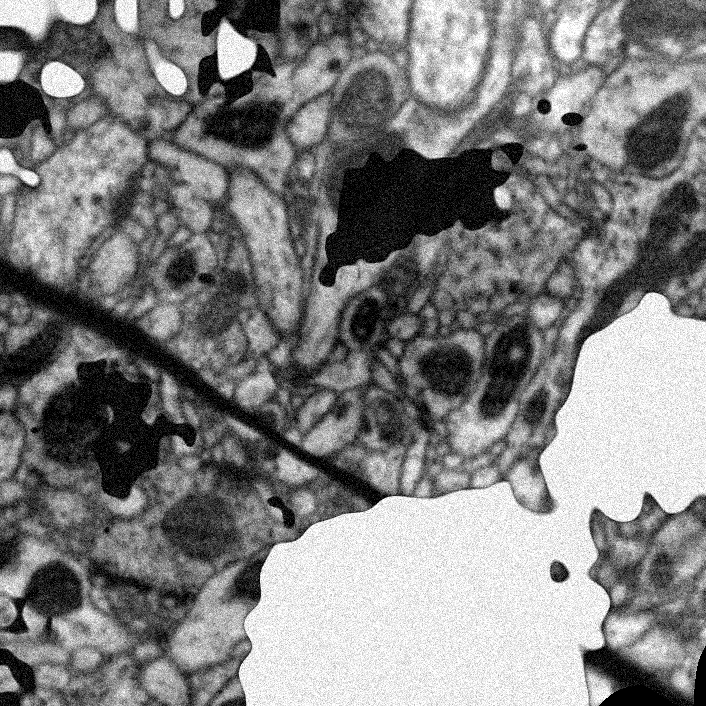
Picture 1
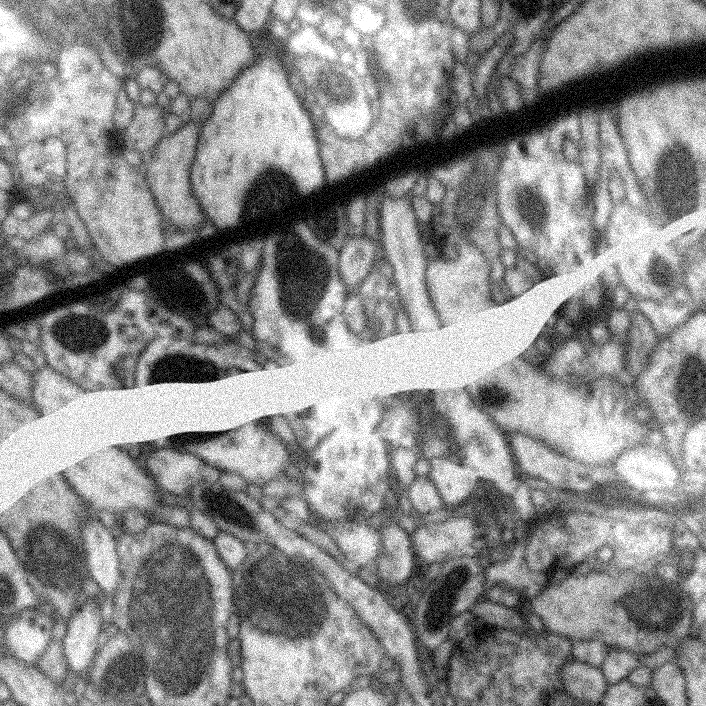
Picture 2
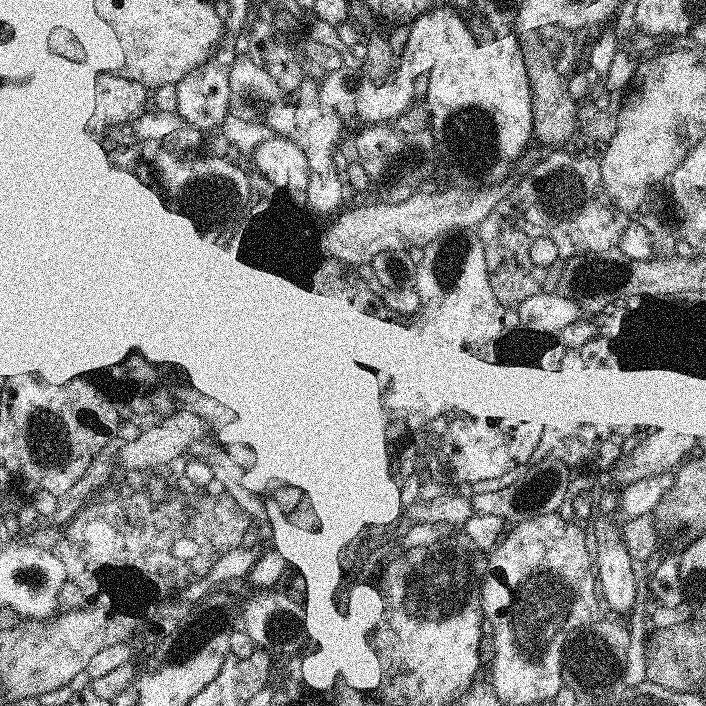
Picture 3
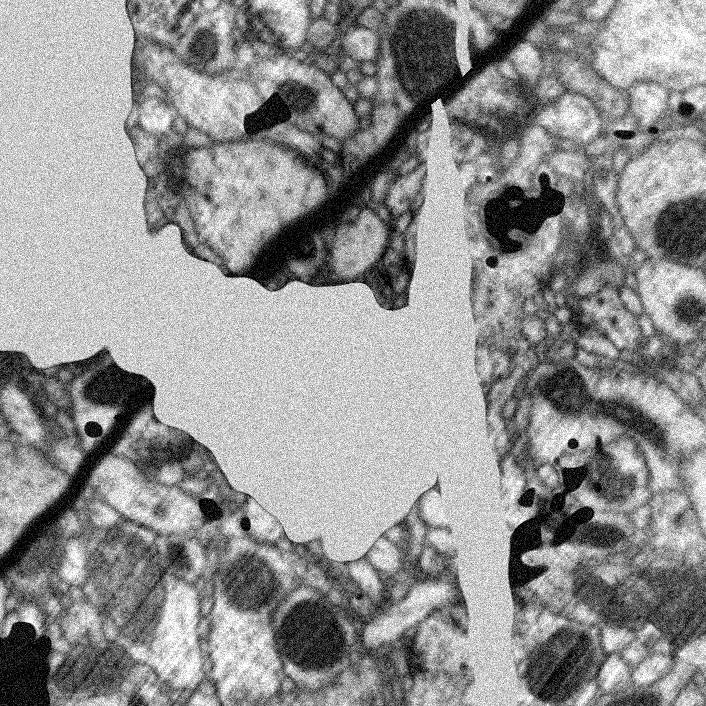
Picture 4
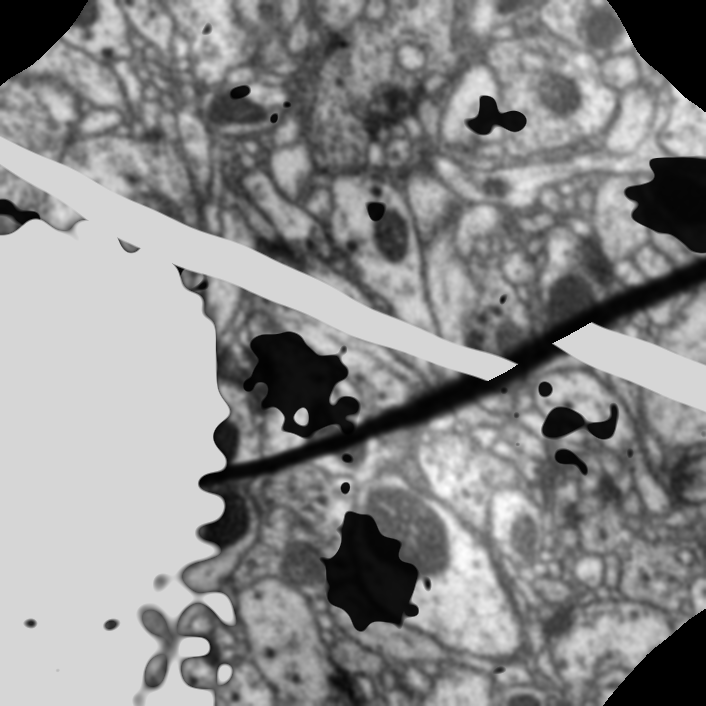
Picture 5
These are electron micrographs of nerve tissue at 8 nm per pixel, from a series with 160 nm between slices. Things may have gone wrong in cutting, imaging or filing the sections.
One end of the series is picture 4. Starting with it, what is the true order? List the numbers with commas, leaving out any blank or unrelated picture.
4, 2, 5, 3, 1

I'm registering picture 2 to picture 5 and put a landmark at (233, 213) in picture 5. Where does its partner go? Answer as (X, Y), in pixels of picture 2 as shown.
(355, 550)

